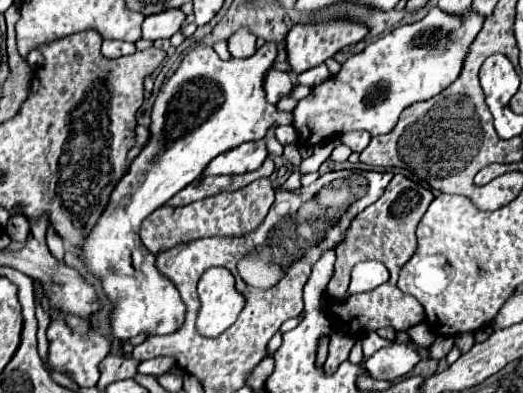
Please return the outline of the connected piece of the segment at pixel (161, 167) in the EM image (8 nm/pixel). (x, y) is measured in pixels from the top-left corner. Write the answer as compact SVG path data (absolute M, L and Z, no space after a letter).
M267 42L251 58L245 60L239 58L221 60L217 52L209 46L195 48L183 58L177 72L163 84L151 112L151 126L149 126L151 136L147 144L141 148L139 156L129 162L127 172L115 184L97 224L77 248L77 256L83 260L87 272L101 282L103 292L107 294L113 306L109 322L111 322L111 334L115 338L131 340L137 334L171 334L183 324L185 304L179 292L175 290L175 286L155 268L153 254L143 246L139 238L139 226L151 212L163 206L189 182L197 180L203 168L217 154L223 154L225 150L231 150L249 140L261 140L271 124L291 124L291 112L279 112L273 104L265 100L263 94L263 76L271 68L275 56L277 56L275 42Z

